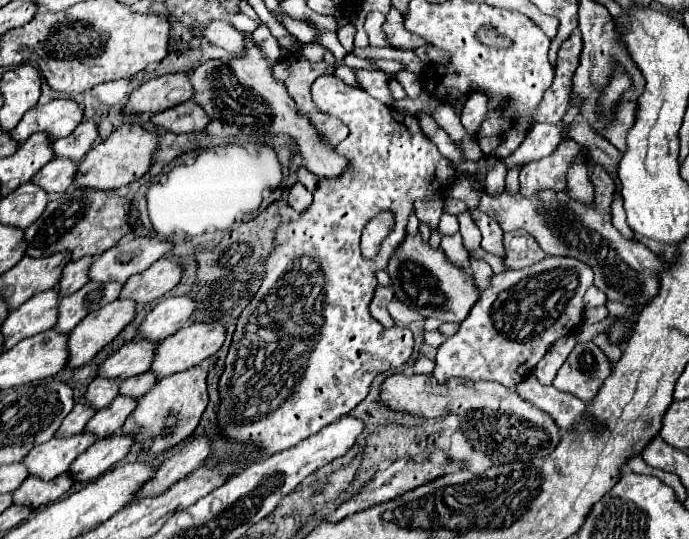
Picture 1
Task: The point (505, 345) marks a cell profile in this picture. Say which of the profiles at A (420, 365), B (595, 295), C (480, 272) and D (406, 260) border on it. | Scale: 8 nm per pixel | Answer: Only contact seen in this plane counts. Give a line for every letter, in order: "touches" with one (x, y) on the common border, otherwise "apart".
A: touches (434, 364)
B: touches (584, 295)
C: touches (489, 283)
D: touches (471, 307)

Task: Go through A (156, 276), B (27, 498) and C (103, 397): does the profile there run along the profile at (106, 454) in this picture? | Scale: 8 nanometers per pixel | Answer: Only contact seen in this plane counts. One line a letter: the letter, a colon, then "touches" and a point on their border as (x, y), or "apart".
A: apart
B: touches (71, 477)
C: apart

